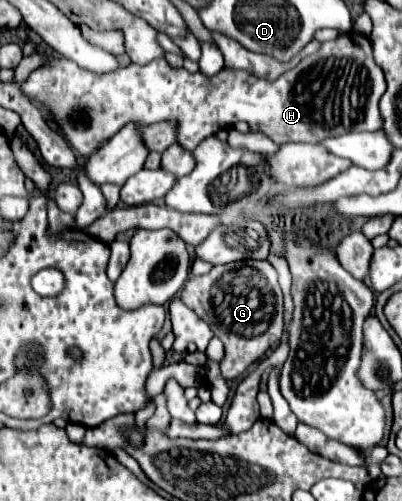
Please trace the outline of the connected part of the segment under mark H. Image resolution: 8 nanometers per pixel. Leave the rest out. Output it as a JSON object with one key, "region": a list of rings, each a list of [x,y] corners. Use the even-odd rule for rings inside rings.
{"region":[[[346,32],[336,40],[324,42],[320,52],[304,58],[294,70],[284,72],[274,82],[232,68],[224,68],[216,76],[204,76],[202,72],[190,74],[184,68],[170,68],[170,64],[164,58],[144,66],[130,64],[126,68],[118,68],[116,72],[108,72],[108,74],[88,72],[70,60],[52,60],[48,66],[34,70],[30,78],[20,84],[20,90],[26,96],[44,104],[48,110],[52,110],[54,120],[60,126],[60,132],[68,138],[68,142],[78,152],[88,156],[102,142],[106,142],[120,128],[124,128],[124,124],[128,122],[154,124],[162,120],[176,120],[176,144],[180,144],[188,152],[192,152],[192,148],[196,148],[204,138],[216,134],[218,130],[234,126],[240,120],[248,122],[252,132],[262,132],[276,144],[320,142],[328,136],[342,136],[346,132],[362,132],[362,130],[374,132],[382,126],[378,102],[386,92],[386,80],[382,68],[372,58],[370,40],[360,34]]]}

